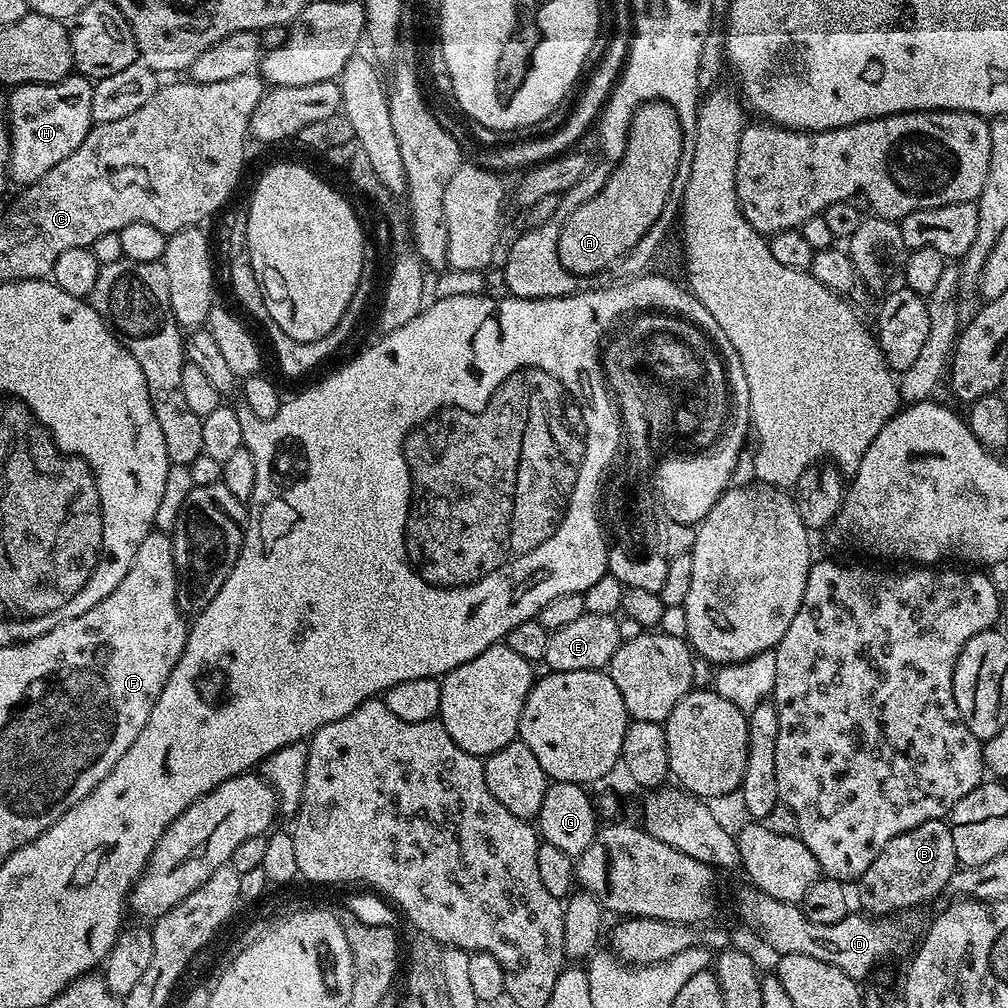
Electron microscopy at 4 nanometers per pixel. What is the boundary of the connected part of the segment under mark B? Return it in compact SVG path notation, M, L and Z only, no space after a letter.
M947 819L922 822L906 834L898 834L882 846L882 854L870 862L866 874L858 881L860 904L865 913L877 918L904 914L907 908L916 908L932 900L947 889L950 878L958 870L954 854L954 834Z

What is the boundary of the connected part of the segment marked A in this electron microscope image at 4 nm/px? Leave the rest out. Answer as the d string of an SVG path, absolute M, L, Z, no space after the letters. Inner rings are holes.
M649 100L637 108L634 118L628 127L628 141L622 158L616 163L616 169L610 174L606 186L594 194L586 202L578 204L576 208L563 217L558 234L558 262L567 272L572 273L577 278L592 276L595 272L600 272L603 268L608 268L611 264L619 265L624 257L658 222L658 214L662 214L662 206L666 206L668 199L674 195L672 188L676 184L676 175L681 175L680 159L686 156L686 139L684 127L680 125L678 114L672 109L672 105L664 100Z

